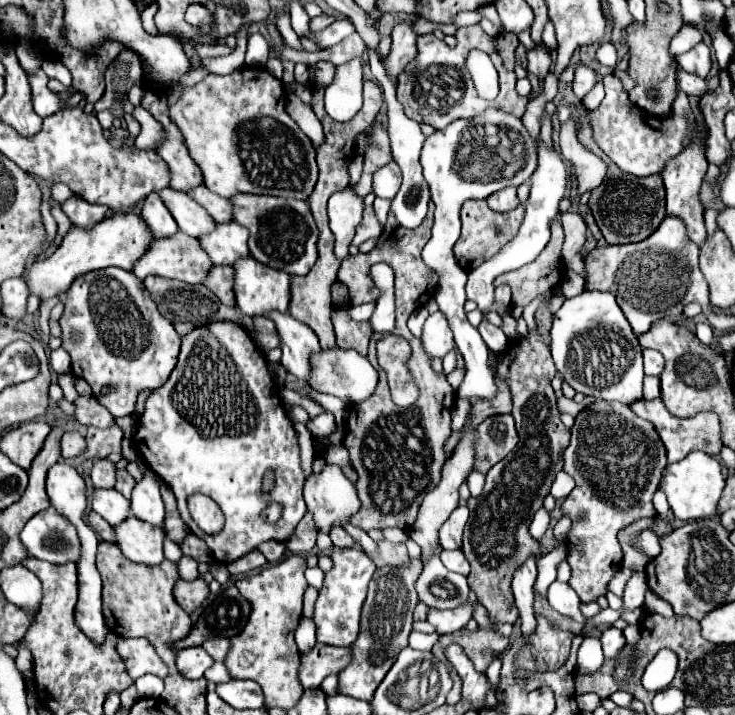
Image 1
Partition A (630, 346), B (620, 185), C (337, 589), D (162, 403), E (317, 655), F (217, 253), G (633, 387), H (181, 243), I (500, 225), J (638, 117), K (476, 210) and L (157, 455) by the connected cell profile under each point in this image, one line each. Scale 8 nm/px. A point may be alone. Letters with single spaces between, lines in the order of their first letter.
A G
B
C
D L
E
F
H
I K
J

